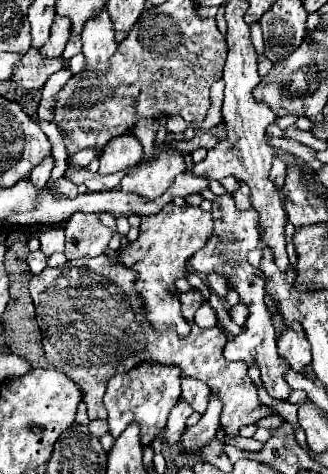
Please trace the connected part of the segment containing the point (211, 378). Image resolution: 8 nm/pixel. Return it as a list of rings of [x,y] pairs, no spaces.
[[[97,256],[69,260],[59,268],[47,268],[41,274],[41,282],[55,294],[37,294],[37,276],[33,276],[29,282],[37,322],[43,334],[45,358],[85,392],[83,400],[87,404],[89,418],[107,418],[103,394],[111,376],[117,372],[129,372],[135,368],[135,364],[149,360],[179,366],[183,378],[197,378],[205,382],[223,402],[221,426],[227,436],[237,436],[243,426],[255,424],[259,418],[269,416],[271,408],[261,408],[255,382],[247,374],[247,364],[225,360],[225,330],[221,326],[199,328],[193,322],[193,314],[203,304],[203,294],[195,288],[189,292],[177,292],[183,304],[183,316],[191,324],[191,332],[187,336],[179,336],[173,330],[159,332],[145,316],[145,304],[141,304],[141,296],[133,288],[135,280],[137,274],[133,274],[131,268],[111,264],[105,256]]]

